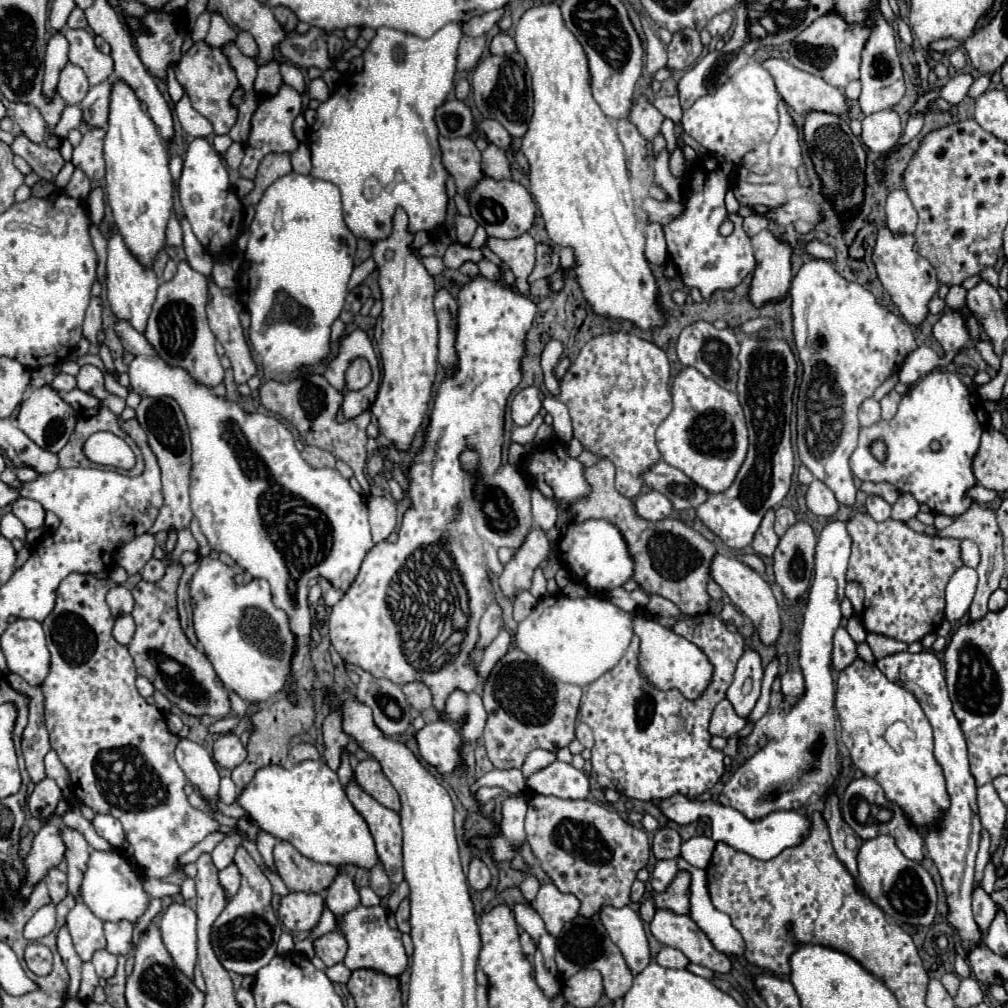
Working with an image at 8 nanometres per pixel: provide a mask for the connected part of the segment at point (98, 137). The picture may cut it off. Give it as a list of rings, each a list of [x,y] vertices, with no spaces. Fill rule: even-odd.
[[[93,128],[83,134],[83,140],[77,148],[73,148],[73,166],[83,170],[89,180],[101,180],[105,176],[103,162],[103,138],[105,130]]]

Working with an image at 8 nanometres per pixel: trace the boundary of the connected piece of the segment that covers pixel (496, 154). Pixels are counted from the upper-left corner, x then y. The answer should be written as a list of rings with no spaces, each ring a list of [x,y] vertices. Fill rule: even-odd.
[[[489,144],[483,150],[483,174],[491,176],[495,180],[503,180],[503,178],[511,178],[511,168],[509,168],[509,160],[505,156],[505,152],[501,148],[497,148],[495,144]]]

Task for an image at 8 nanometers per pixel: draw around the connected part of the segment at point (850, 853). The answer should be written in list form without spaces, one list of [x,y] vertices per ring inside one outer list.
[[[827,796],[823,820],[829,826],[829,834],[831,834],[831,842],[837,852],[837,858],[843,862],[843,866],[849,870],[849,874],[853,878],[857,878],[859,876],[857,874],[857,852],[859,852],[863,840],[859,836],[855,836],[855,832],[843,820],[843,816],[839,812],[837,796]]]

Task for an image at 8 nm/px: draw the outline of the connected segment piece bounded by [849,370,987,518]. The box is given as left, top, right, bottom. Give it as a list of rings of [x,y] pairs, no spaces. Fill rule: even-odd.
[[[935,370],[927,376],[923,376],[921,380],[917,380],[917,384],[913,384],[901,396],[899,410],[889,422],[881,420],[873,426],[861,428],[859,444],[857,444],[855,452],[851,454],[849,466],[851,466],[853,476],[861,482],[889,482],[899,492],[913,494],[913,498],[919,504],[927,504],[933,514],[945,514],[949,518],[957,518],[963,512],[967,512],[967,508],[973,504],[973,498],[967,496],[969,488],[973,488],[977,484],[977,480],[971,472],[971,460],[975,458],[975,452],[979,450],[979,440],[981,440],[981,434],[983,434],[985,426],[987,426],[987,412],[985,412],[983,400],[978,393],[971,388],[967,388],[961,382],[959,374]],[[877,438],[881,438],[887,444],[885,462],[877,462],[869,452],[869,444]],[[933,440],[937,440],[941,444],[941,450],[937,450],[937,452],[931,450]]]

